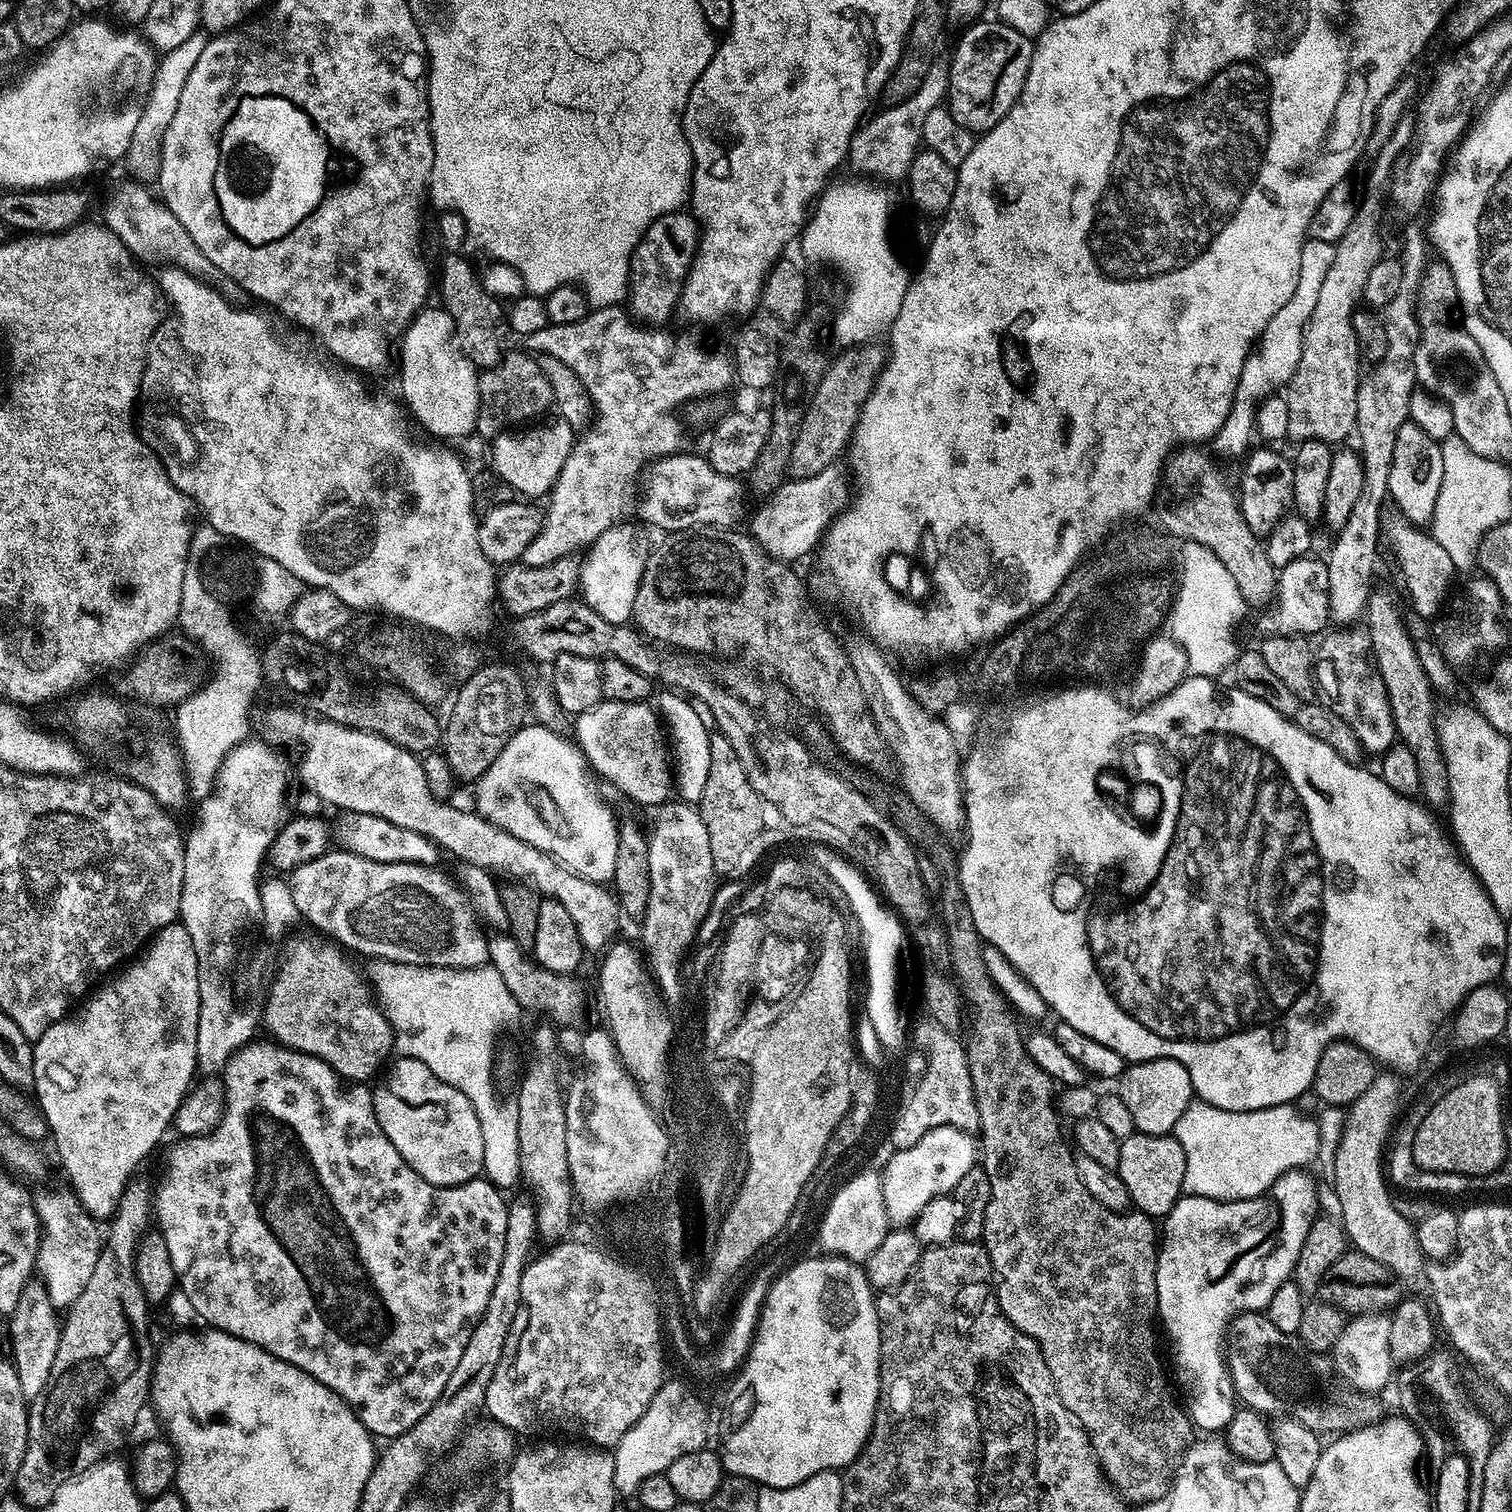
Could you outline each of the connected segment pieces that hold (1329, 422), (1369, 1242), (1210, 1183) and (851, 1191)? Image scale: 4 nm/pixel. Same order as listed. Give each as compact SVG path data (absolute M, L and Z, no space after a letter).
M1401 115L1391 136L1375 149L1376 161L1372 164L1368 185L1364 188L1364 201L1361 199L1357 203L1354 218L1350 226L1346 226L1346 234L1342 234L1342 238L1331 249L1330 270L1326 270L1326 278L1322 278L1322 287L1314 301L1310 322L1306 322L1304 327L1302 358L1286 385L1289 441L1320 440L1324 444L1336 446L1347 441L1344 439L1356 432L1356 403L1362 377L1362 357L1355 340L1357 325L1352 322L1352 315L1356 312L1356 303L1361 303L1371 268L1382 257L1380 203L1385 203L1388 181L1394 165L1399 161L1396 159L1405 155L1413 140L1413 117Z
M1377 1074L1374 1082L1370 1082L1370 1090L1366 1090L1366 1094L1362 1094L1362 1098L1358 1098L1350 1106L1344 1122L1344 1132L1334 1148L1330 1166L1332 1176L1336 1179L1336 1200L1340 1203L1341 1216L1339 1219L1351 1247L1374 1258L1374 1262L1382 1262L1382 1266L1390 1269L1397 1278L1407 1281L1406 1279L1414 1279L1423 1270L1426 1257L1420 1251L1413 1221L1408 1221L1392 1205L1386 1168L1383 1163L1380 1165L1380 1159L1383 1156L1385 1159L1386 1145L1397 1119L1396 1099L1400 1096L1400 1084L1395 1078L1397 1079L1392 1074Z
M1193 1102L1178 1118L1176 1141L1186 1154L1184 1192L1211 1200L1249 1200L1263 1196L1282 1174L1303 1169L1319 1154L1319 1126L1292 1104L1253 1112L1231 1112Z
M871 1169L858 1180L854 1179L846 1186L840 1196L827 1201L829 1206L828 1221L825 1228L825 1241L833 1256L843 1256L853 1262L867 1262L870 1254L878 1250L882 1238L890 1231L890 1221L886 1214L884 1192L881 1188L882 1178L874 1178Z

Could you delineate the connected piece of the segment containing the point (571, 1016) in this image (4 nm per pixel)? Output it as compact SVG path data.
M501 934L492 936L488 941L488 958L491 967L502 974L502 982L506 982L506 990L515 998L521 1009L541 1012L553 1025L576 1024L584 1016L584 992L580 984L571 975L562 972L551 972L537 964L525 949L518 946L513 936Z

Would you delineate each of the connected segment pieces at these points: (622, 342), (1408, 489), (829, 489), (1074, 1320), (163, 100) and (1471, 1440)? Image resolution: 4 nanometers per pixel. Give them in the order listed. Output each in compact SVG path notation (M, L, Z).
M613 306L589 311L582 322L570 322L570 326L548 323L544 329L526 337L526 344L529 344L527 347L533 353L550 354L550 358L566 362L566 366L570 366L570 370L582 378L582 386L586 386L590 394L596 415L591 427L573 444L569 457L551 488L552 501L546 505L544 524L524 552L531 563L546 566L560 556L578 550L578 547L585 549L604 530L617 523L623 517L620 515L624 512L624 495L636 474L638 476L649 462L662 456L671 456L679 449L676 447L680 444L680 432L668 415L679 404L684 404L695 396L708 396L711 392L720 391L728 383L733 383L734 368L729 357L727 360L724 356L703 352L696 344L679 344L670 333L664 331L668 330L651 330L639 326L630 319L623 307Z
M1415 422L1404 423L1394 442L1394 458L1390 467L1388 496L1407 515L1412 523L1424 526L1434 514L1438 502L1438 490L1442 486L1441 441L1430 436L1425 428Z
M832 467L828 468L828 476L820 474L804 479L787 479L767 497L752 518L749 533L768 556L790 564L806 555L819 545L827 527L835 519L837 512L843 509L850 496L849 487L843 490L836 488L836 480L832 480Z
M895 791L896 792L878 793L877 796L874 796L875 803L879 805L881 809L883 809L888 819L891 820L892 825L894 825L894 827L896 827L900 831L900 833L903 834L903 836L907 836L908 840L911 841L914 846L922 849L922 852L924 848L925 853L923 852L923 855L926 857L926 861L934 866L935 873L938 874L938 883L941 887L938 895L938 920L939 923L942 925L945 936L949 942L950 958L952 959L951 971L954 973L954 980L959 987L960 995L963 997L963 1003L967 1005L969 1009L970 1007L972 1007L972 1037L970 1037L969 1040L966 1040L966 1047L968 1050L968 1065L970 1066L970 1076L972 1078L972 1085L974 1086L974 1092L976 1094L976 1105L978 1106L978 1112L980 1114L980 1130L978 1134L981 1139L982 1137L984 1138L984 1144L982 1140L982 1167L984 1173L988 1175L988 1181L990 1182L990 1199L988 1199L986 1214L984 1215L984 1234L982 1237L982 1243L984 1249L986 1249L986 1251L988 1252L988 1257L990 1258L990 1262L992 1263L992 1275L994 1277L994 1287L996 1289L996 1301L1000 1303L1000 1308L1004 1312L1005 1318L1009 1320L1009 1322L1011 1322L1013 1326L1016 1327L1022 1334L1026 1334L1030 1338L1034 1338L1034 1342L1040 1345L1040 1353L1042 1354L1042 1358L1046 1362L1046 1366L1050 1370L1050 1374L1052 1375L1052 1381L1054 1382L1054 1386L1058 1390L1058 1398L1062 1403L1064 1403L1064 1405L1066 1406L1066 1410L1068 1411L1068 1413L1070 1413L1072 1419L1075 1420L1076 1423L1079 1424L1081 1428L1083 1428L1084 1433L1088 1435L1088 1441L1092 1444L1092 1450L1096 1454L1096 1459L1100 1461L1100 1471L1104 1473L1108 1483L1112 1485L1113 1489L1115 1489L1115 1491L1119 1493L1119 1495L1123 1497L1123 1499L1127 1501L1129 1505L1137 1504L1137 1506L1143 1506L1145 1504L1151 1504L1152 1501L1161 1500L1162 1497L1168 1495L1168 1489L1171 1488L1174 1483L1174 1477L1176 1475L1177 1468L1179 1468L1180 1466L1180 1461L1184 1459L1184 1453L1187 1452L1194 1443L1194 1437L1192 1437L1192 1432L1194 1433L1192 1417L1188 1415L1185 1405L1183 1403L1176 1404L1175 1398L1172 1397L1172 1388L1170 1385L1168 1385L1168 1376L1166 1373L1164 1373L1164 1364L1162 1361L1160 1361L1159 1350L1156 1349L1156 1332L1158 1328L1158 1324L1156 1321L1158 1316L1158 1313L1156 1311L1156 1303L1158 1302L1158 1294L1156 1293L1156 1254L1158 1251L1158 1232L1156 1236L1157 1221L1153 1219L1153 1217L1145 1214L1145 1212L1138 1212L1135 1210L1129 1210L1123 1214L1119 1212L1111 1212L1109 1208L1107 1208L1106 1206L1102 1206L1102 1202L1098 1202L1095 1198L1092 1197L1092 1195L1090 1194L1090 1190L1086 1190L1086 1186L1084 1185L1084 1183L1082 1182L1082 1178L1078 1174L1078 1166L1076 1165L1076 1156L1074 1155L1073 1149L1070 1147L1070 1144L1070 1149L1068 1149L1068 1144L1066 1141L1064 1141L1063 1134L1060 1133L1061 1117L1058 1115L1058 1112L1058 1117L1056 1117L1055 1110L1051 1108L1052 1088L1054 1089L1054 1082L1050 1078L1050 1074L1046 1074L1046 1070L1042 1070L1041 1068L1039 1068L1038 1065L1036 1065L1035 1062L1033 1062L1030 1058L1030 1054L1028 1053L1028 1049L1026 1047L1025 1037L1023 1035L1020 1037L1020 1028L1018 1025L1016 1025L1015 1018L1017 1019L1017 1017L1014 1015L1013 1009L1010 1007L1010 1004L1008 1000L1005 999L1003 993L1001 993L999 989L996 988L996 983L994 983L994 981L992 981L992 979L990 979L990 977L988 976L988 971L986 970L986 962L984 961L984 950L982 947L982 941L980 939L980 935L978 934L978 930L974 926L974 914L970 914L970 906L966 902L966 898L964 897L964 891L962 890L962 886L960 885L960 869L958 867L957 861L954 859L954 852L952 856L951 850L942 841L938 840L939 835L933 830L932 826L927 823L924 814L917 807L916 803L913 802L913 800L909 796L907 796L904 791Z
M197 30L190 38L181 45L176 46L161 55L157 61L156 72L152 80L152 89L147 100L144 103L142 117L139 118L135 126L134 135L130 140L130 146L127 148L127 154L124 159L125 166L128 166L127 172L133 179L140 183L155 183L160 176L161 170L161 142L164 140L166 127L174 118L174 113L178 110L179 95L182 94L182 88L190 76L190 71L194 70L194 65L198 62L199 55L208 41L205 31Z
M1432 1352L1417 1360L1412 1366L1414 1377L1424 1384L1434 1396L1444 1400L1443 1412L1449 1430L1449 1445L1455 1453L1461 1454L1468 1464L1468 1491L1466 1506L1473 1509L1478 1500L1478 1493L1483 1489L1485 1470L1490 1450L1496 1441L1496 1432L1491 1420L1475 1405L1470 1406L1457 1382L1454 1380L1454 1370L1444 1354Z

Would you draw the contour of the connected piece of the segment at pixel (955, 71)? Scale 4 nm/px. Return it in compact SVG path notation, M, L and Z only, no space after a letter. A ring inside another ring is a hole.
M999 20L986 21L976 21L961 33L962 38L956 46L951 62L948 62L946 102L949 112L960 126L966 127L974 134L983 134L992 129L1012 108L1013 102L1020 96L1022 86L1025 84L1034 50L1034 42L1031 37L1014 30Z

